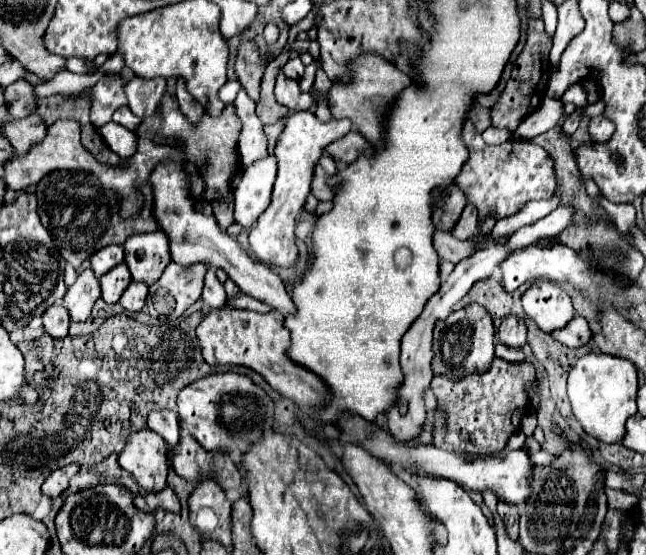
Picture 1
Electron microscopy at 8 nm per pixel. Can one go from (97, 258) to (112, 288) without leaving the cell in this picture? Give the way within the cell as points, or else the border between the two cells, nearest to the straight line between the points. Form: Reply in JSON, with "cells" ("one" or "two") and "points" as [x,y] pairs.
{"cells":"two","points":[[101,276],[111,271],[113,267],[116,267],[117,265],[120,265],[124,262]]}

